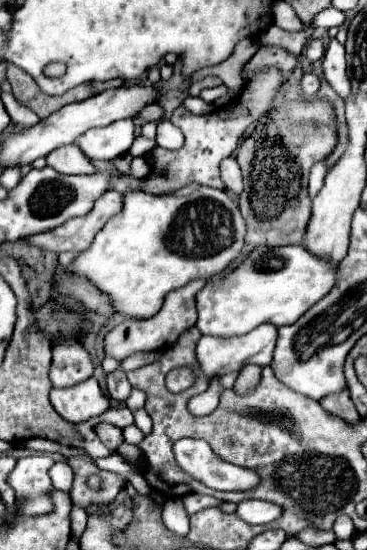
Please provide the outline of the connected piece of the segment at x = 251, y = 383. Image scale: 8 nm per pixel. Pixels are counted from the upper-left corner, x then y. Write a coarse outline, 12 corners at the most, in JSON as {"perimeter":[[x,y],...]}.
{"perimeter":[[245,366],[233,390],[249,394],[261,380],[261,366]]}

